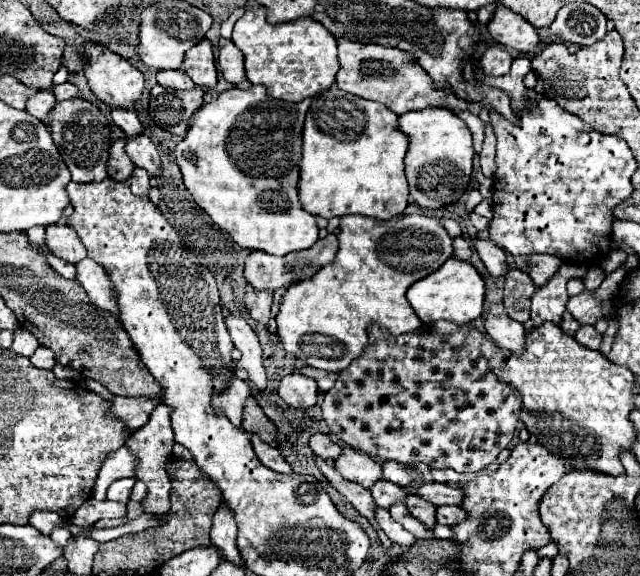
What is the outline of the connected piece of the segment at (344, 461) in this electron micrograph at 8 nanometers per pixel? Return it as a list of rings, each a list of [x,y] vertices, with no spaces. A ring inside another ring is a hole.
[[[351,447],[343,449],[341,457],[335,461],[335,467],[347,481],[355,481],[365,489],[371,489],[373,483],[383,477],[381,465],[377,461]]]

